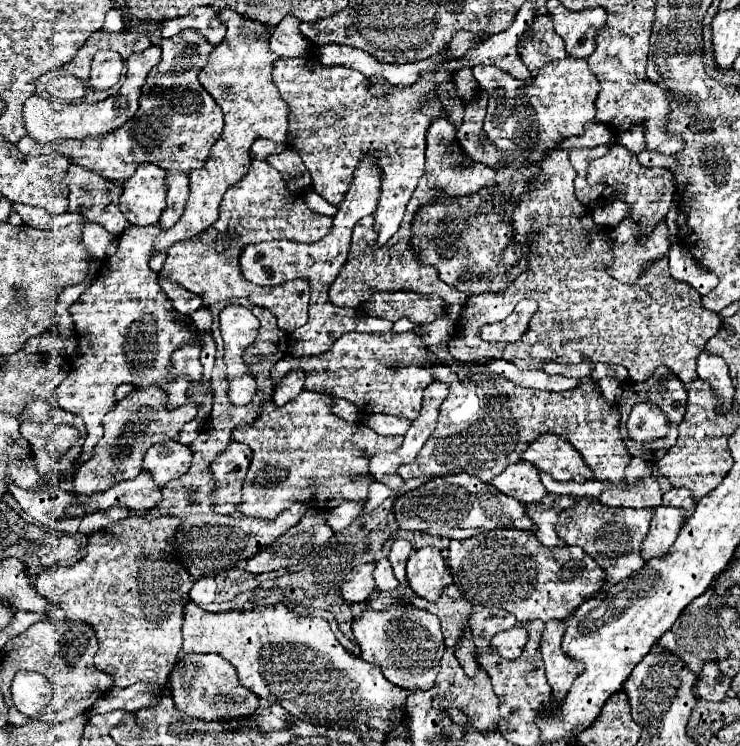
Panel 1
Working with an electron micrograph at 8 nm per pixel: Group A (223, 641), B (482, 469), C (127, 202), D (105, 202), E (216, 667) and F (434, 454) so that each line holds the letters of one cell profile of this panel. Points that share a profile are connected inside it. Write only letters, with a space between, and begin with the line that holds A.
A
B F
C
D
E

